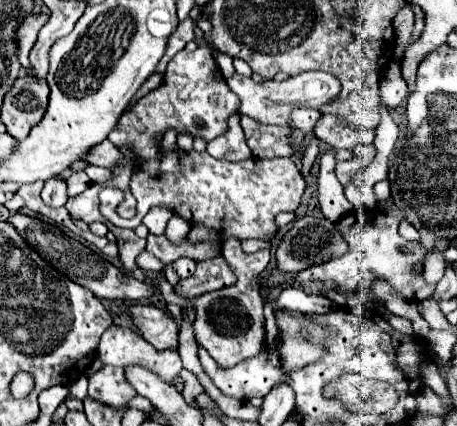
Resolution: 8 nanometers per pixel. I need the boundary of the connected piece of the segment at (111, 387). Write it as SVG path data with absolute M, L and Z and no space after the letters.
M103 366L89 378L89 398L101 404L123 408L135 396L135 390L123 376L123 368Z

